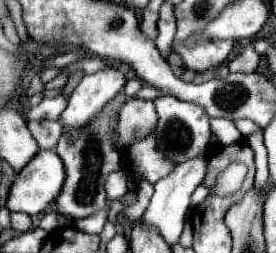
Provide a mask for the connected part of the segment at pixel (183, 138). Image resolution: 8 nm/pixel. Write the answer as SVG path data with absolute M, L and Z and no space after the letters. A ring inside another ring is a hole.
M162 96L154 100L156 112L158 112L158 146L164 150L164 154L180 164L182 160L194 158L198 154L206 152L206 144L210 142L210 118L198 104L182 102L174 96Z

